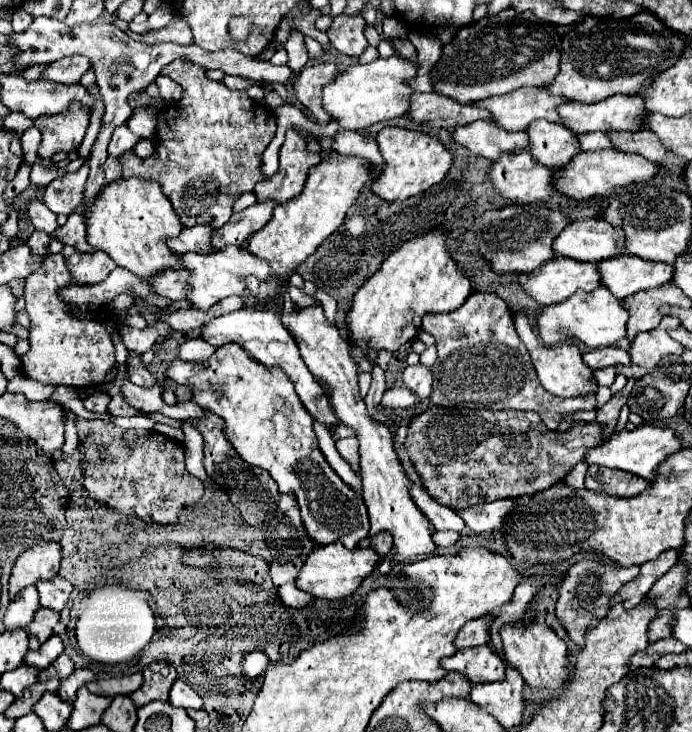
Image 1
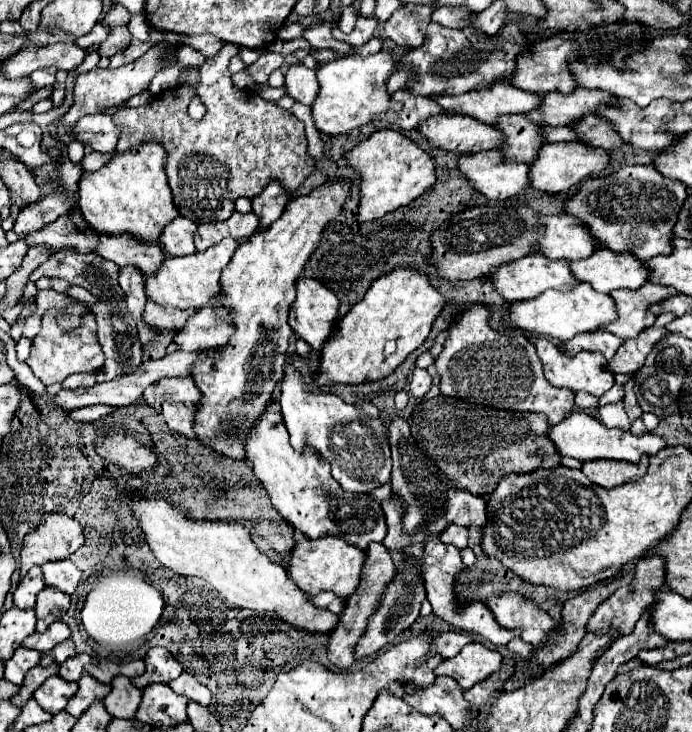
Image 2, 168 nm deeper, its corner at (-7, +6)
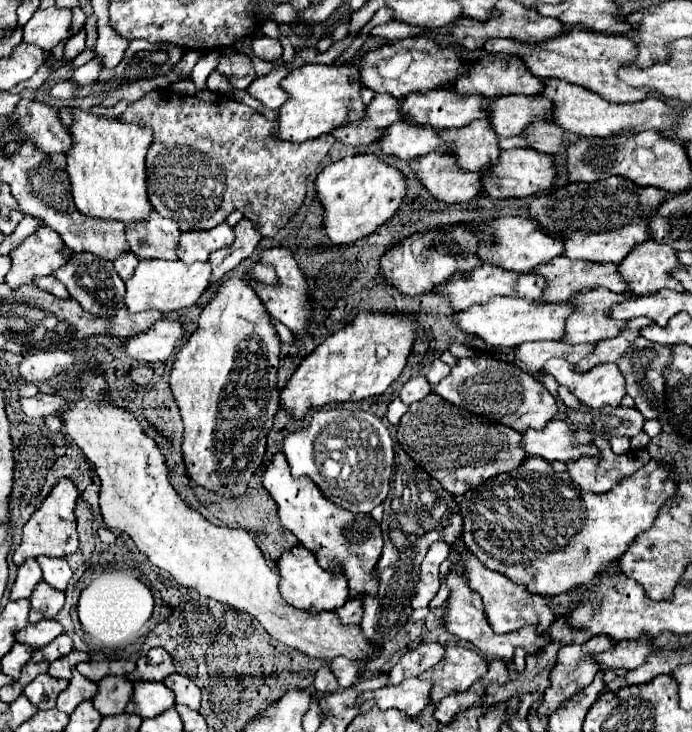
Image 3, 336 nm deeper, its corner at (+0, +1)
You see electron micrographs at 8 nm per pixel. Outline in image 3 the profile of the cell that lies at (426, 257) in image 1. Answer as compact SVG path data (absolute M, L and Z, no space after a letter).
M360 312L360 316L352 324L348 324L342 330L328 336L314 352L310 352L302 360L298 370L288 380L286 388L280 392L284 410L294 420L304 420L304 416L308 414L310 408L326 406L332 402L360 402L360 400L366 400L372 396L380 396L400 376L400 372L406 366L406 360L410 356L410 350L412 350L414 338L416 338L412 328L416 328L416 326L412 326L412 320L404 320L402 316L398 318L398 316L384 314L384 312Z

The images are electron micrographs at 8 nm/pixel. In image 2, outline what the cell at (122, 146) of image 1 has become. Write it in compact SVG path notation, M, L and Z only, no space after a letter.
M87 115L75 125L77 141L89 143L95 151L113 153L119 141L119 127L113 123L111 115Z

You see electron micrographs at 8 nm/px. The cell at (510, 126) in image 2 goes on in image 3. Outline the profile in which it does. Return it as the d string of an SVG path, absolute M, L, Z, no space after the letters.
M474 120L468 126L456 128L456 130L440 130L440 138L446 138L452 144L452 156L457 160L457 166L465 171L483 171L492 164L496 164L496 156L500 154L500 148L496 146L496 132L492 132L488 120Z

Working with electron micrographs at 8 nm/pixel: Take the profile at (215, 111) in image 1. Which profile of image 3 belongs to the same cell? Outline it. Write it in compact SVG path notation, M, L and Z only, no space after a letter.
M168 88L152 90L140 100L130 102L122 118L132 124L150 126L154 130L154 140L146 156L148 200L160 216L176 220L182 232L210 230L222 224L230 212L240 210L244 218L256 224L256 230L264 238L276 238L276 234L300 210L306 196L308 176L318 170L320 162L334 144L330 134L300 144L282 142L272 136L276 128L274 120L266 120L246 104L210 90L200 90L194 96L182 96Z

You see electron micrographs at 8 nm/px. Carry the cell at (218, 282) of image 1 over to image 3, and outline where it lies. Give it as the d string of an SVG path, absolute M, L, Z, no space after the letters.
M140 260L134 270L134 276L126 280L126 296L124 304L130 312L144 312L144 310L158 310L158 312L172 312L180 308L190 308L198 302L202 292L208 288L212 270L208 262L194 262L186 266L180 260Z

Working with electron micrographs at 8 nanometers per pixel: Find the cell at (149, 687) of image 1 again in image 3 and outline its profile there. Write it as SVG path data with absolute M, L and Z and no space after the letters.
M152 648L152 650L148 650L148 654L144 654L138 660L136 670L128 678L132 682L134 680L158 680L160 682L174 672L176 672L176 668L172 664L170 654L164 648Z

